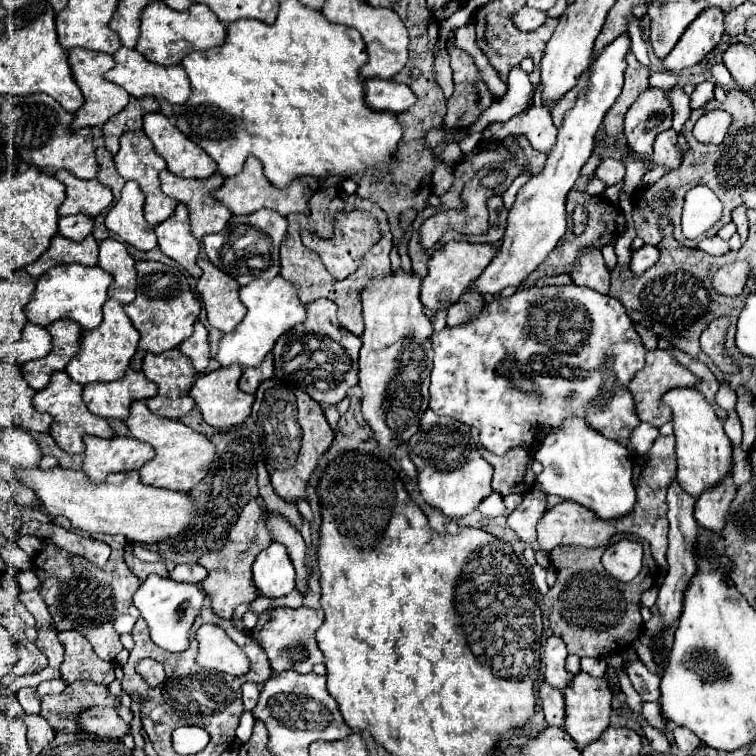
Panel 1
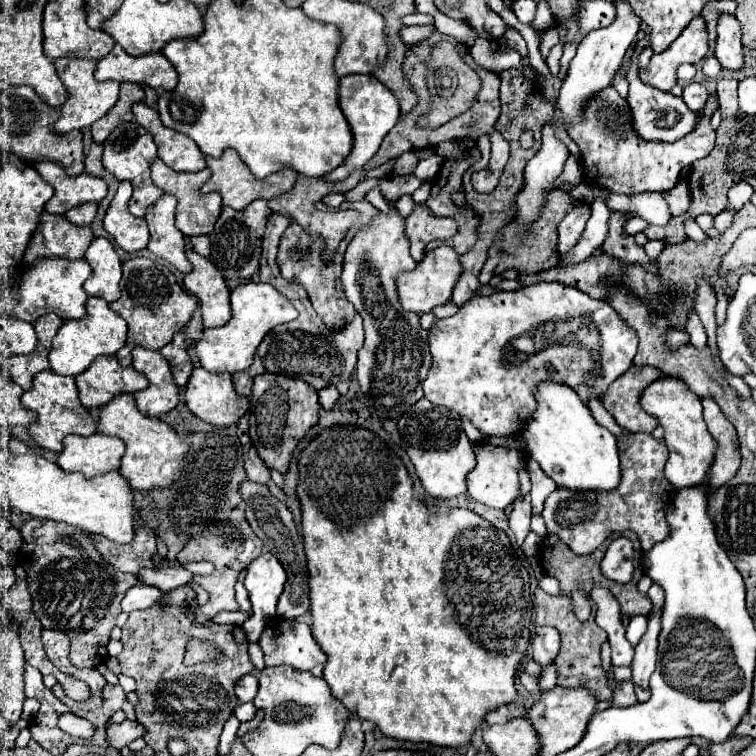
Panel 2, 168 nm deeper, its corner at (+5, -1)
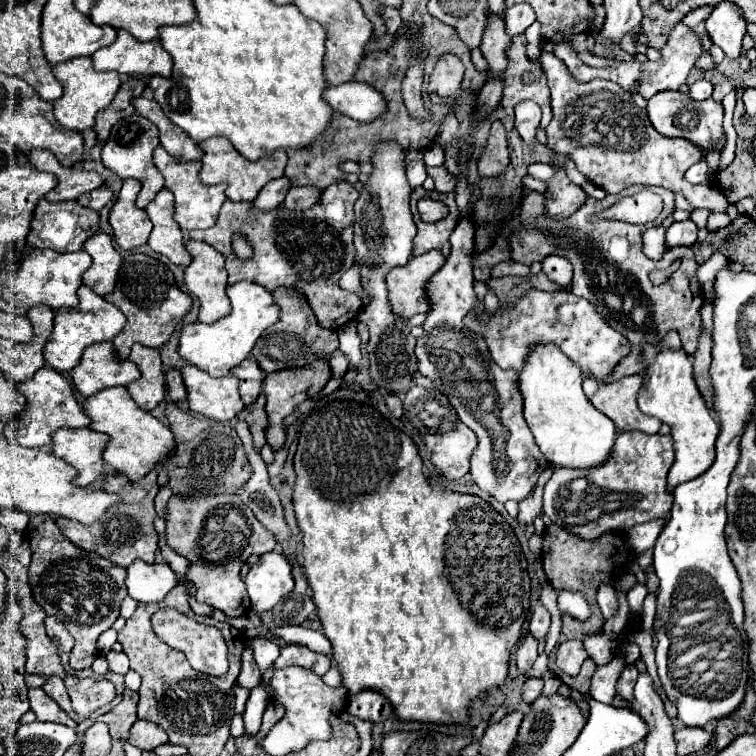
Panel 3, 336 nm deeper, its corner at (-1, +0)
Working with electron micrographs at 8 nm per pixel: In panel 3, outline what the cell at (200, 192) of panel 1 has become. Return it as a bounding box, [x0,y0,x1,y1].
[154,145,226,231]

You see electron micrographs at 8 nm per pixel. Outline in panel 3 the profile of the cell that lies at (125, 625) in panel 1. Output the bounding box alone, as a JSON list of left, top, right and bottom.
[98,629,116,653]

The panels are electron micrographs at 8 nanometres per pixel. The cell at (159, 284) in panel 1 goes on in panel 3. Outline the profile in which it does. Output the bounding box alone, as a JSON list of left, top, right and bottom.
[104,253,192,359]

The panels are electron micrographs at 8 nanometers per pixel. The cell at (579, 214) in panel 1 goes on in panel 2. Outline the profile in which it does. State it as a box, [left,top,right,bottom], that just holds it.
[558,204,590,254]

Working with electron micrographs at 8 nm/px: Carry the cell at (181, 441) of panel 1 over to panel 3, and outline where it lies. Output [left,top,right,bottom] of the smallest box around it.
[84,387,176,481]

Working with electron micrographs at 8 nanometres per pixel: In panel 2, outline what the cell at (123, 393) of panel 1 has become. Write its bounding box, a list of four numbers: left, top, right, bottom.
[76,358,148,408]

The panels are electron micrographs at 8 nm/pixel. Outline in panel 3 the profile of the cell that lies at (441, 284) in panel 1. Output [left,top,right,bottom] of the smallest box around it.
[388,251,446,317]

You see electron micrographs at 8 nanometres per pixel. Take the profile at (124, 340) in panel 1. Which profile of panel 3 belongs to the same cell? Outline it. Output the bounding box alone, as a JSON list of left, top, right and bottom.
[44,285,126,373]

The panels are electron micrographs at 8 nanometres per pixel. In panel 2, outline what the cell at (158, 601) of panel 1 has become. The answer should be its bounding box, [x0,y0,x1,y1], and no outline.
[122,584,162,612]

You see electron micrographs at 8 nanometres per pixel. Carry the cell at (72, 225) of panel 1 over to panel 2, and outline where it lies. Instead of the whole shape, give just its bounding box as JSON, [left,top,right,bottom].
[66,202,98,226]

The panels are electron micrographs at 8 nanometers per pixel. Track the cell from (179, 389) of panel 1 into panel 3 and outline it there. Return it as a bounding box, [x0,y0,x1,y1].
[128,343,166,411]

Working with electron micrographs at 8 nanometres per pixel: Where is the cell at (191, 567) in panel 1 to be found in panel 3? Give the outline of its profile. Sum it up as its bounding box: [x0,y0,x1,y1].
[126,561,178,603]

